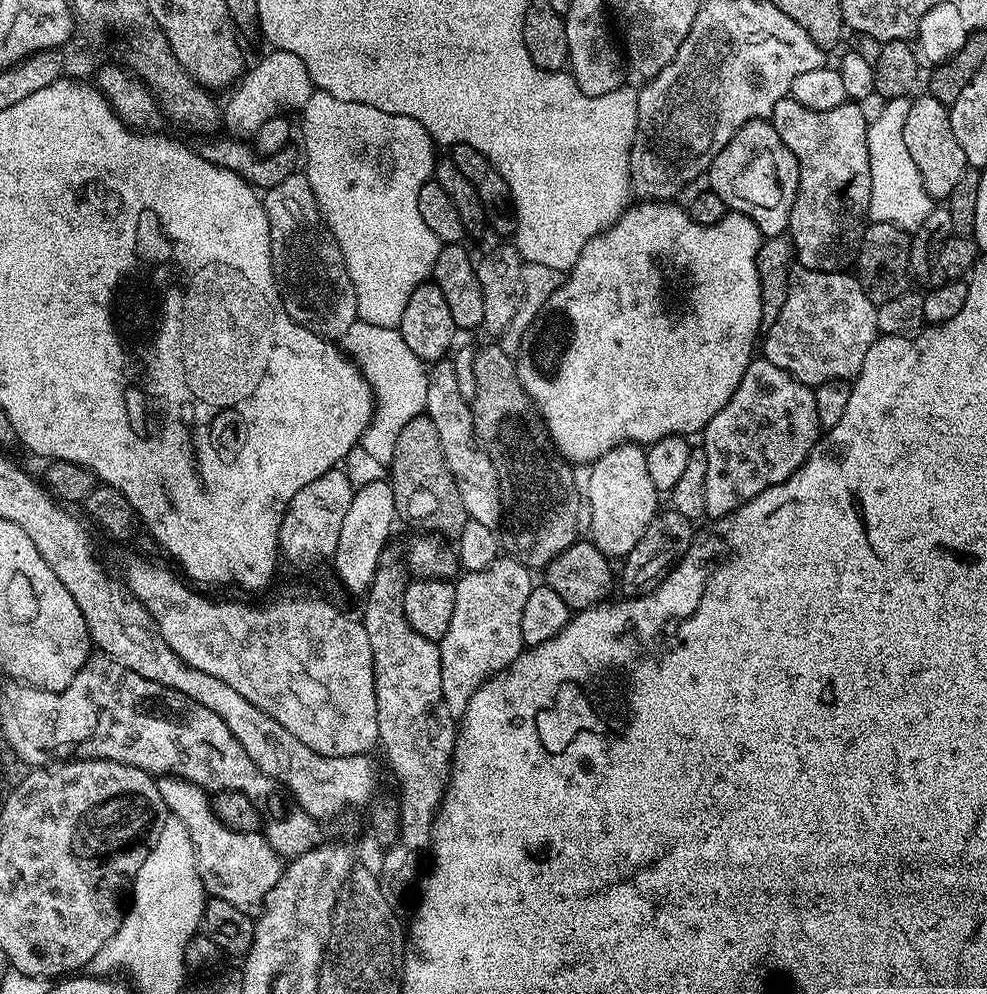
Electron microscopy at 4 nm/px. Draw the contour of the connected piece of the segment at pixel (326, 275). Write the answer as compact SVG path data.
M294 174L285 178L278 186L267 189L262 199L270 222L272 269L286 314L290 314L294 322L324 337L325 341L344 337L358 319L354 286L342 250L332 233L322 227L324 216L314 198L314 190L310 190L307 176Z

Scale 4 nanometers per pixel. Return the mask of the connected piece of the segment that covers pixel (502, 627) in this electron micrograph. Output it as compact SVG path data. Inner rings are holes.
M498 558L486 570L464 572L455 581L454 618L450 618L450 630L440 641L440 657L442 658L442 698L446 698L446 706L453 718L462 718L466 714L466 706L470 706L470 698L485 684L491 676L508 668L514 658L525 651L522 638L522 610L526 607L526 598L530 598L530 590L534 587L533 573L517 560Z

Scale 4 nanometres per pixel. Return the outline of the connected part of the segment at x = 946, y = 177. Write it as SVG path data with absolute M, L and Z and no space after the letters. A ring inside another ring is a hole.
M920 95L912 100L910 114L906 114L902 138L906 138L906 150L910 150L910 158L914 158L918 174L922 174L922 186L926 186L933 201L944 202L947 201L950 190L954 190L956 183L962 179L962 174L969 165L950 126L949 105L938 102L938 98L933 96Z

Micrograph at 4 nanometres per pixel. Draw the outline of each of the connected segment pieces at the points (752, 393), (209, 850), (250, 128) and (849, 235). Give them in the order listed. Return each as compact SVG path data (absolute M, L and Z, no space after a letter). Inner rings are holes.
M752 359L730 402L710 418L703 430L705 517L718 521L762 494L762 490L786 482L806 462L821 435L815 391L768 360Z
M164 774L156 780L156 785L169 813L182 818L182 823L190 832L190 842L194 846L194 858L205 893L211 898L223 898L238 906L238 910L246 915L255 917L263 909L264 899L270 890L274 890L274 884L285 870L285 861L280 861L281 853L273 848L267 835L230 830L230 826L223 824L214 814L209 793L194 782Z
M273 49L272 51L269 51L269 53L270 54L264 57L253 69L251 67L250 69L247 69L245 71L244 76L242 76L240 80L237 81L237 84L233 87L233 90L228 94L230 96L227 102L223 103L221 111L222 126L226 132L228 130L227 135L229 137L232 137L233 139L243 139L243 140L253 139L255 137L256 132L262 128L263 123L270 121L271 118L285 114L290 114L292 113L291 112L292 110L296 110L296 112L301 111L304 108L306 102L309 101L310 97L316 91L315 84L310 78L309 71L306 70L306 64L302 62L300 58L295 57L295 55L291 54L290 51L282 51L280 49Z
M792 95L774 106L770 123L798 162L798 194L790 210L787 235L799 267L819 272L842 272L853 263L869 219L869 117L859 103L845 102L834 110L810 110Z

